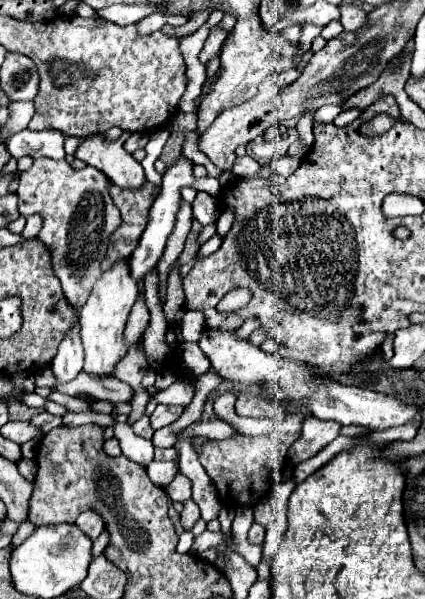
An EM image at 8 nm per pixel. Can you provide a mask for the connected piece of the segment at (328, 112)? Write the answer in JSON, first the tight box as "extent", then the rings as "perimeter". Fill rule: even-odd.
{"extent":[312,106,342,126],"perimeter":[[[324,106],[318,112],[314,112],[312,122],[314,122],[314,126],[322,124],[322,122],[332,122],[340,112],[342,112],[342,106]]]}

